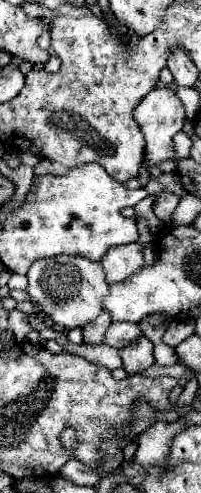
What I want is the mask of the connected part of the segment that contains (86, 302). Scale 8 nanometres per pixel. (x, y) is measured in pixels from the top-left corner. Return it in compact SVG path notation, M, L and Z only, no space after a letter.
M59 255L59 257L39 259L31 265L27 279L29 285L25 291L31 297L31 303L37 305L43 315L53 319L53 323L61 325L65 331L71 331L75 327L83 329L85 325L93 323L103 311L101 301L109 293L109 285L105 281L101 263L89 261L85 257Z

